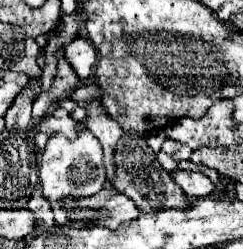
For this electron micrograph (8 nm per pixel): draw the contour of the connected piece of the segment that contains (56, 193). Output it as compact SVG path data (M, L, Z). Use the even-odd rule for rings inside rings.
M77 126L77 136L73 140L63 134L53 134L41 156L41 186L43 196L53 204L61 198L87 198L97 194L105 184L105 166L103 166L103 150L99 140L85 128Z

